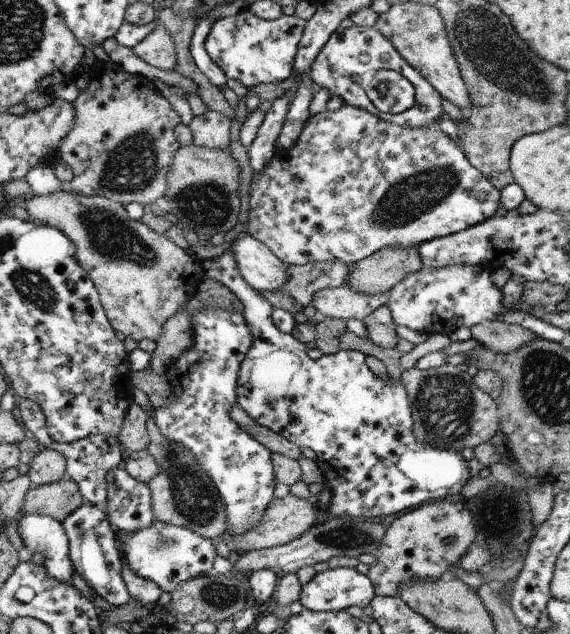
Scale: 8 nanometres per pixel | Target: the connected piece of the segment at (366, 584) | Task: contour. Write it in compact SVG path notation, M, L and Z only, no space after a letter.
M330 568L317 573L301 587L299 601L315 612L344 610L352 605L364 608L376 596L373 583L356 568Z

